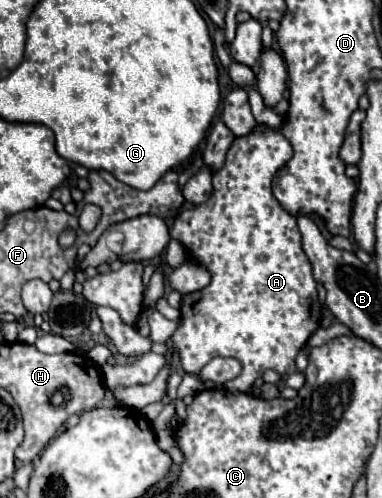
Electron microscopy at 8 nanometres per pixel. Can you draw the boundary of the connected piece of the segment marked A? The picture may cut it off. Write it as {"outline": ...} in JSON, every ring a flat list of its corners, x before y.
{"outline":[[255,127,251,135,237,137,227,151,227,161,213,173,211,197,195,209,185,209,173,223,171,237,187,247,189,255,211,273,211,283,181,299,181,321,171,341,179,353,185,373,199,373,213,357,233,357,241,361,241,375,227,385,233,393,247,393,257,377,267,369,279,375,295,373,295,357,307,339,319,329,323,307,317,297,313,267,301,249,301,233,295,217,287,213,271,193,275,173,291,159,293,149,279,131]]}

